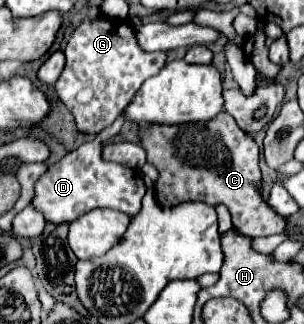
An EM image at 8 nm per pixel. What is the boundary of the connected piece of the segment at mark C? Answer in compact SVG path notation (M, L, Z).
M221 112L209 122L181 126L149 126L149 134L141 138L147 162L159 170L155 184L159 204L171 208L181 202L201 200L217 206L225 204L231 212L233 226L251 238L281 234L285 218L275 214L261 198L257 186L261 182L259 148L247 132L239 130L235 120Z

